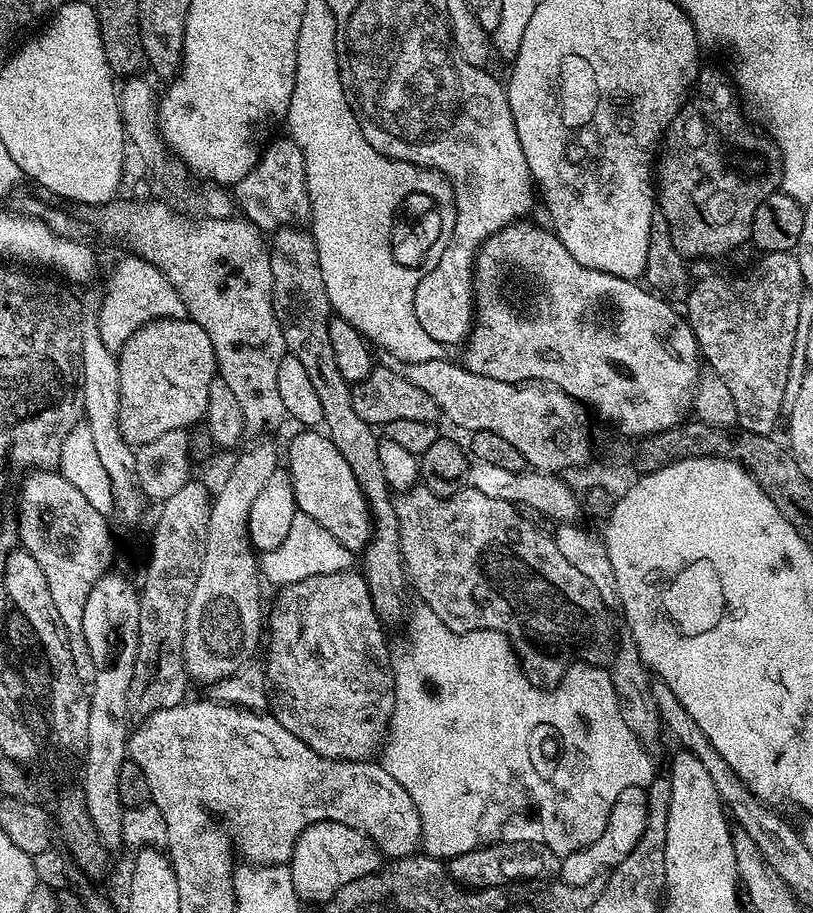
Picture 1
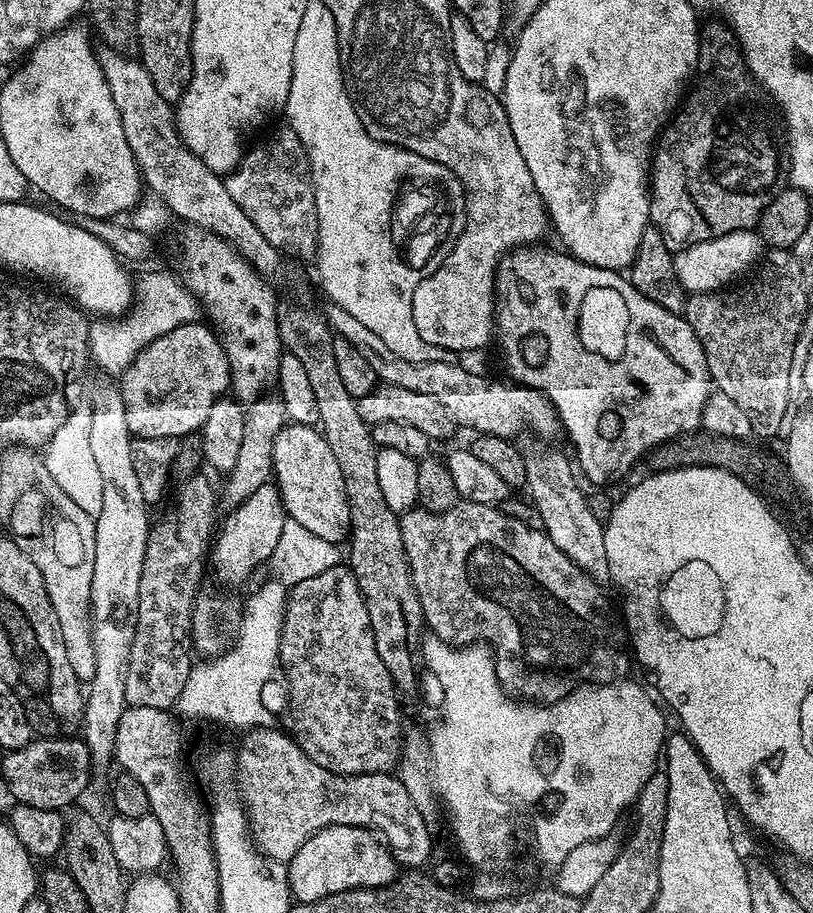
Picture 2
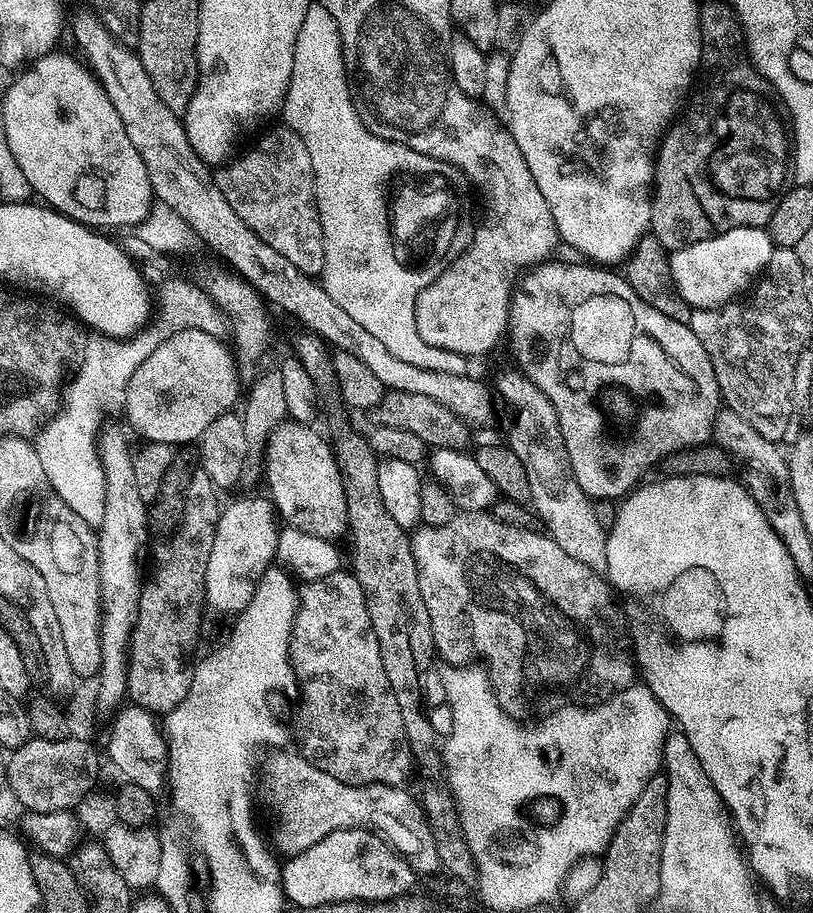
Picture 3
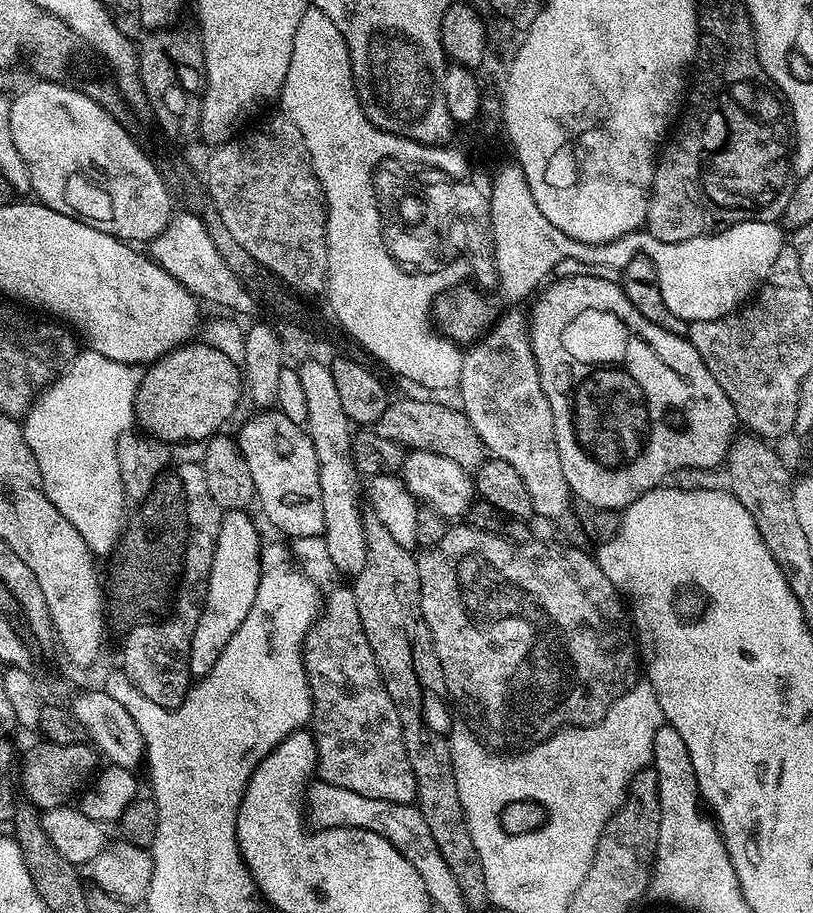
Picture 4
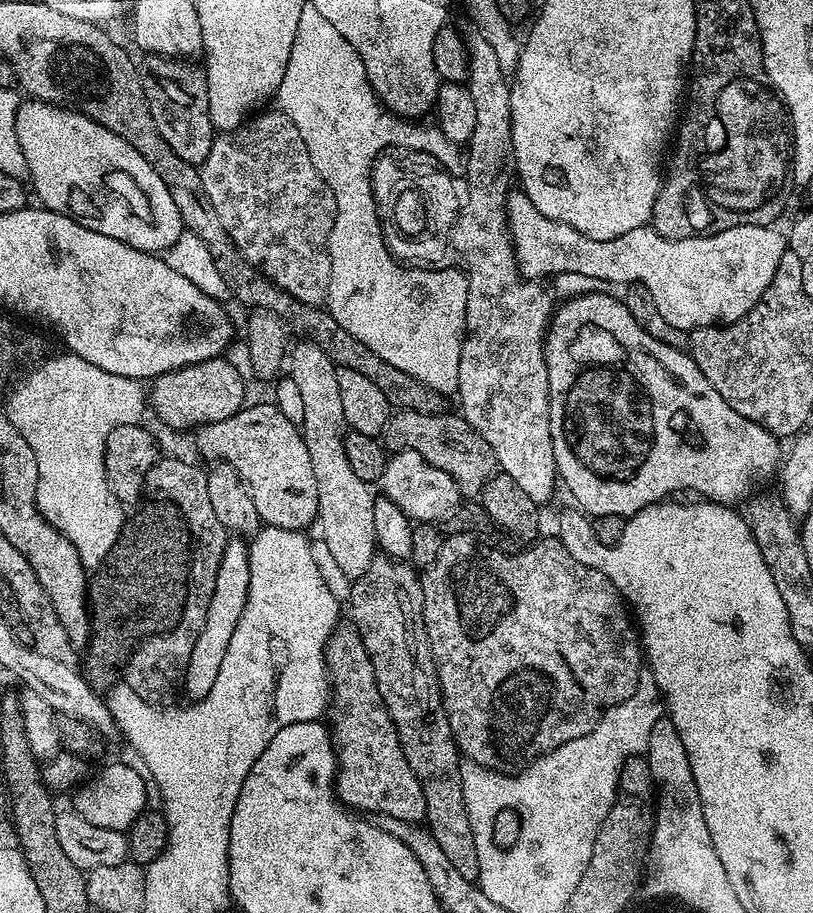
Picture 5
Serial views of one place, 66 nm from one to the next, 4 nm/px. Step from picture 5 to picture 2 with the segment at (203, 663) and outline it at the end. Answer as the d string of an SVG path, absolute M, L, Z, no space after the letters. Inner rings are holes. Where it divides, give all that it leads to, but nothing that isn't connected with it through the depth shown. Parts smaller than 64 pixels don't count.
M272 482L263 484L258 490L254 490L254 494L250 494L250 498L235 505L229 512L232 513L225 520L223 517L222 527L215 533L214 547L211 549L210 556L214 564L216 560L216 576L222 583L240 584L259 564L264 566L269 563L271 554L274 553L274 548L282 536L286 513L280 492L276 489L275 483Z

